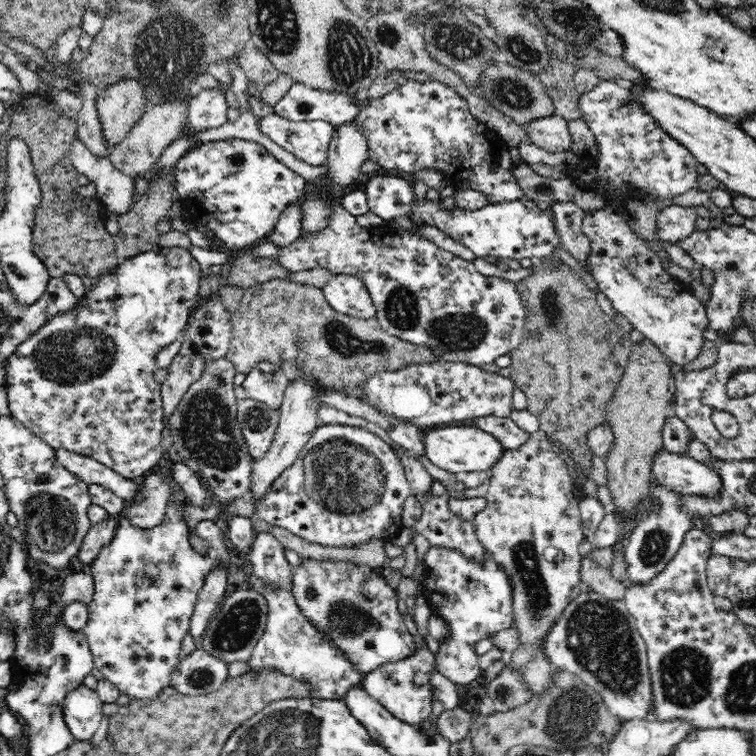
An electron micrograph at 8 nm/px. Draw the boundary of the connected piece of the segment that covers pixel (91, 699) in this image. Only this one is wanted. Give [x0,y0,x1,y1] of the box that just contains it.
[63,684,102,740]

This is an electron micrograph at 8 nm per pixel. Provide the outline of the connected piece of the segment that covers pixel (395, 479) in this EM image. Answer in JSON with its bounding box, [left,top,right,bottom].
[255,423,414,546]

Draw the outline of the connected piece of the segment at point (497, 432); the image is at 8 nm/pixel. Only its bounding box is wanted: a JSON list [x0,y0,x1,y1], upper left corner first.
[473,417,531,450]

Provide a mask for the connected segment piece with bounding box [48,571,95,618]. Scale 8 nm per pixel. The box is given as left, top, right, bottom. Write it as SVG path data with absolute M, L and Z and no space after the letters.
M82 571L70 573L62 585L62 594L53 602L48 610L54 618L61 618L64 607L74 601L88 604L93 600L95 584L92 575Z

